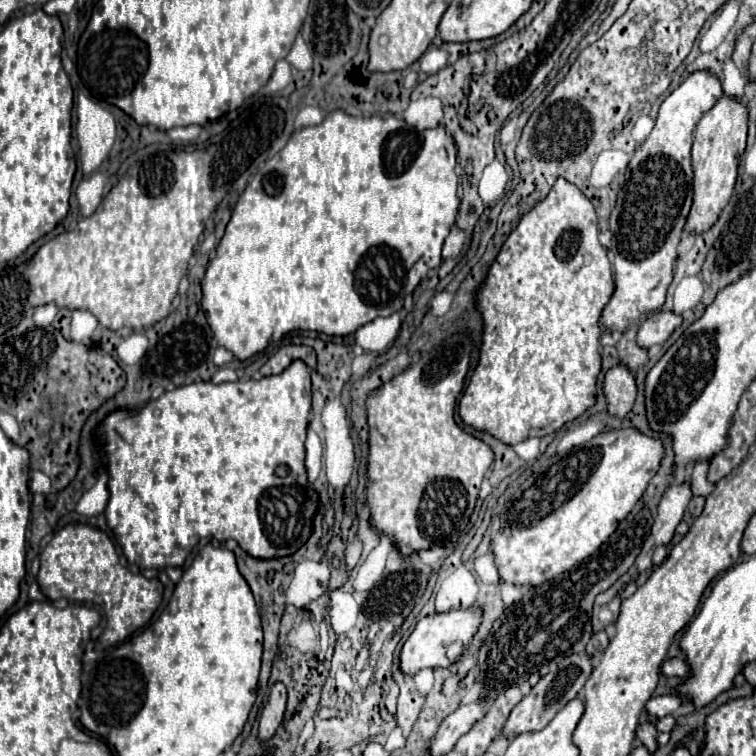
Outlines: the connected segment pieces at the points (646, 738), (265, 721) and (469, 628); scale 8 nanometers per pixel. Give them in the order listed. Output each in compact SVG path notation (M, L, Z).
M641 722L641 726L637 728L637 740L643 742L651 754L655 754L657 748L659 748L657 734L659 734L657 728L653 724L649 724L649 722Z
M277 682L271 688L269 700L263 708L261 720L259 720L259 738L265 742L269 738L273 738L273 734L277 732L277 728L283 722L283 714L285 714L285 704L287 704L287 692L285 686L281 682Z
M471 606L471 608L459 608L459 610L449 610L449 612L435 612L423 620L417 622L415 630L411 632L411 636L407 638L407 642L403 644L401 650L401 670L403 674L415 674L421 668L437 668L437 666L451 666L451 660L447 656L447 648L455 642L461 642L463 646L467 646L471 642L471 638L475 636L479 624L483 618L483 610L479 606Z

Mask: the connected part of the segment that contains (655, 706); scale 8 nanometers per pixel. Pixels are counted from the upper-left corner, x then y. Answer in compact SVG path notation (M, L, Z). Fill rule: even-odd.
M669 694L669 696L653 696L647 702L647 712L655 718L663 718L671 712L675 712L681 706L681 698L677 694Z

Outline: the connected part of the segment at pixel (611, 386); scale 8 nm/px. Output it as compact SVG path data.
M617 364L605 372L603 390L607 396L609 412L613 416L623 418L633 408L635 398L637 398L635 374L625 364Z

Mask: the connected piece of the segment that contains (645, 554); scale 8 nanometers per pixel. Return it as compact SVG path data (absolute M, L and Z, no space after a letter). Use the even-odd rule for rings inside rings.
M683 482L683 484L671 484L663 496L661 496L661 504L659 504L659 512L655 516L655 524L651 528L649 538L643 544L641 554L635 560L635 568L637 572L643 572L647 568L651 568L651 558L653 558L653 550L659 544L669 544L677 524L683 518L683 512L691 500L691 484Z

